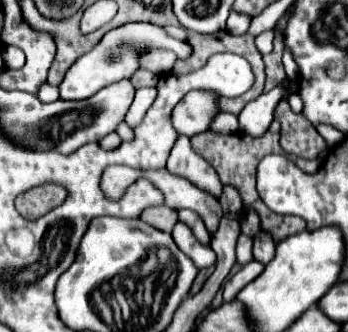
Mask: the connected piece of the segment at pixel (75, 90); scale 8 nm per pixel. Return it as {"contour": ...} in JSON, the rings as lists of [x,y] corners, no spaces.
{"contour":[[[127,23],[117,29],[107,31],[101,41],[87,51],[83,57],[79,57],[67,71],[63,83],[59,85],[61,89],[61,99],[75,101],[75,99],[89,99],[93,97],[99,89],[121,81],[121,79],[131,79],[133,73],[139,69],[139,57],[147,49],[167,49],[179,55],[181,59],[187,59],[191,55],[189,43],[177,41],[165,33],[163,27],[153,25],[153,23]]]}

